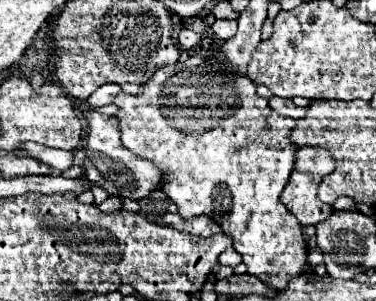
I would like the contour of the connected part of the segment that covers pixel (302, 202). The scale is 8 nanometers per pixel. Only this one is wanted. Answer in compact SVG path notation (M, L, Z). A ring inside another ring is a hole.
M306 146L306 148L300 148L300 150L296 152L296 162L294 162L294 168L292 168L288 186L284 188L282 202L284 202L284 204L288 206L288 210L298 218L298 222L300 222L302 226L316 226L318 222L326 220L326 218L332 214L332 206L330 206L330 204L324 204L324 202L318 198L316 188L318 188L318 178L333 172L334 169L335 160L326 150Z

